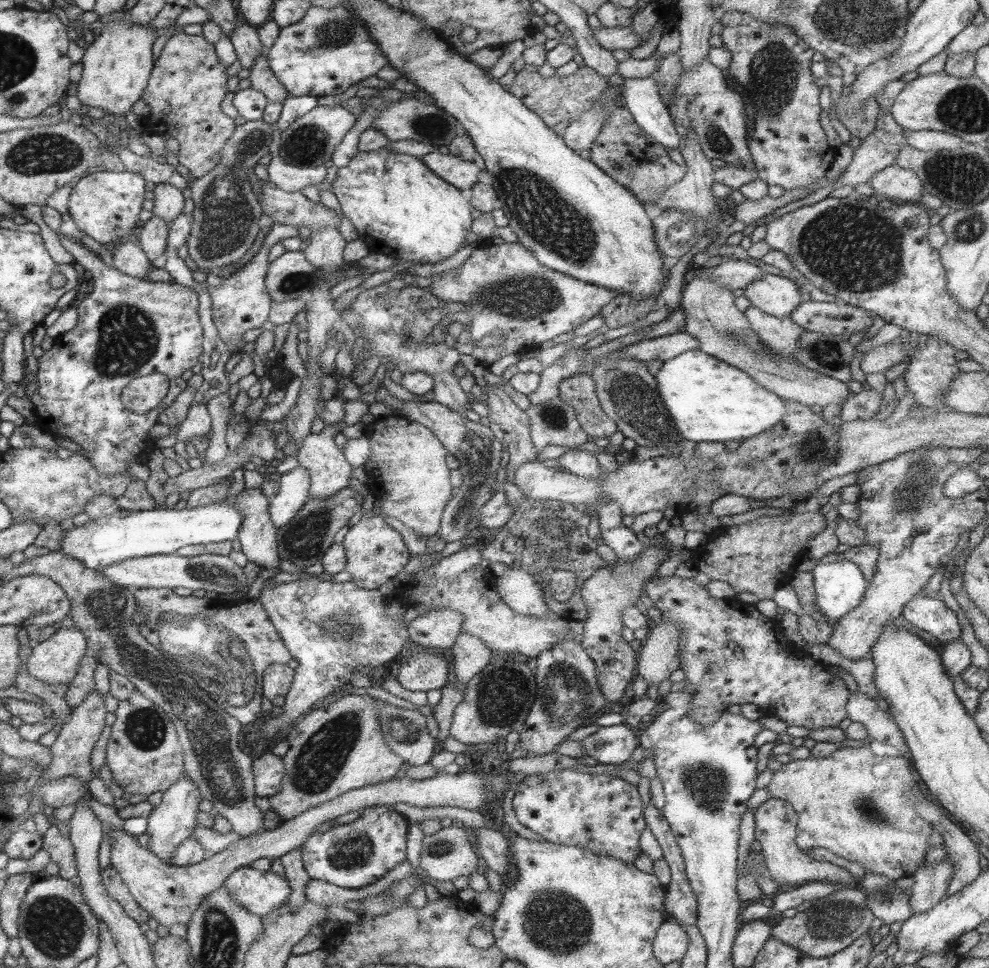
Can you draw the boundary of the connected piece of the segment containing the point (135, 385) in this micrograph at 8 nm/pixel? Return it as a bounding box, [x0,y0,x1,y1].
[119,372,169,416]

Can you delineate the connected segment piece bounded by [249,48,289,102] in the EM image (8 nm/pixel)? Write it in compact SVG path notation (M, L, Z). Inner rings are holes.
M263 48L263 54L253 62L253 66L249 68L249 80L251 80L251 88L257 92L263 92L267 96L269 102L283 102L289 92L285 90L285 86L277 80L277 76L271 72L269 68L269 60L267 60L269 48Z

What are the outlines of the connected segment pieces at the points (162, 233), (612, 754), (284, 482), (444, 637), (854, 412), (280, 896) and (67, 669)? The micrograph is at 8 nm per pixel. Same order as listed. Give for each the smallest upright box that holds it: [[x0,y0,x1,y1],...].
[[137,216,169,262],[581,722,637,766],[267,468,311,530],[407,606,463,652],[841,386,883,422],[225,868,291,918],[27,622,87,682]]

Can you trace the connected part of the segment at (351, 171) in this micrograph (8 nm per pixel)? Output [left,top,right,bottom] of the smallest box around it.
[331,148,471,262]

